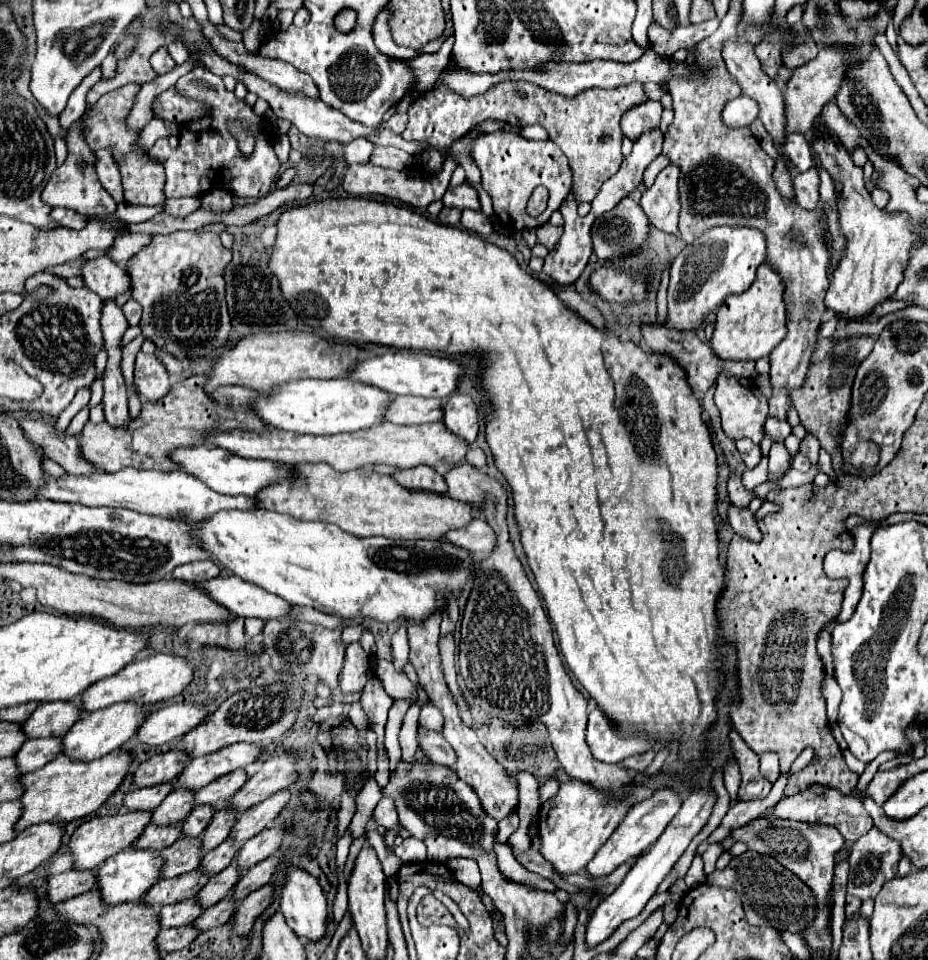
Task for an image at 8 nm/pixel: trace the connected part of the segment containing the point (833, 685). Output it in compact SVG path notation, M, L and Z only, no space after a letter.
M827 672L824 674L824 681L822 682L822 695L826 701L827 717L829 721L836 722L839 705L842 699L842 691L836 680Z

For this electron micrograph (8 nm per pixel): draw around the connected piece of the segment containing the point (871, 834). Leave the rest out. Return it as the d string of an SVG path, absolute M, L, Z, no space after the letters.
M870 829L864 837L852 843L850 847L850 877L848 877L848 893L860 899L874 899L880 891L880 885L890 881L896 875L898 861L902 859L902 847L898 841L886 837L880 829Z

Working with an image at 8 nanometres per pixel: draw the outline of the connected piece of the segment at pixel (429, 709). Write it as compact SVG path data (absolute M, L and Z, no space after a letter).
M430 701L424 703L424 715L420 715L420 725L426 729L442 733L442 713Z

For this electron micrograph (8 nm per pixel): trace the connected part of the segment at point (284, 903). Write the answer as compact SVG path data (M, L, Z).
M284 867L286 877L284 885L280 887L280 911L288 923L288 927L302 939L308 941L320 941L324 939L326 933L326 923L328 923L328 907L326 907L326 897L318 881L308 875L306 871L298 867Z

